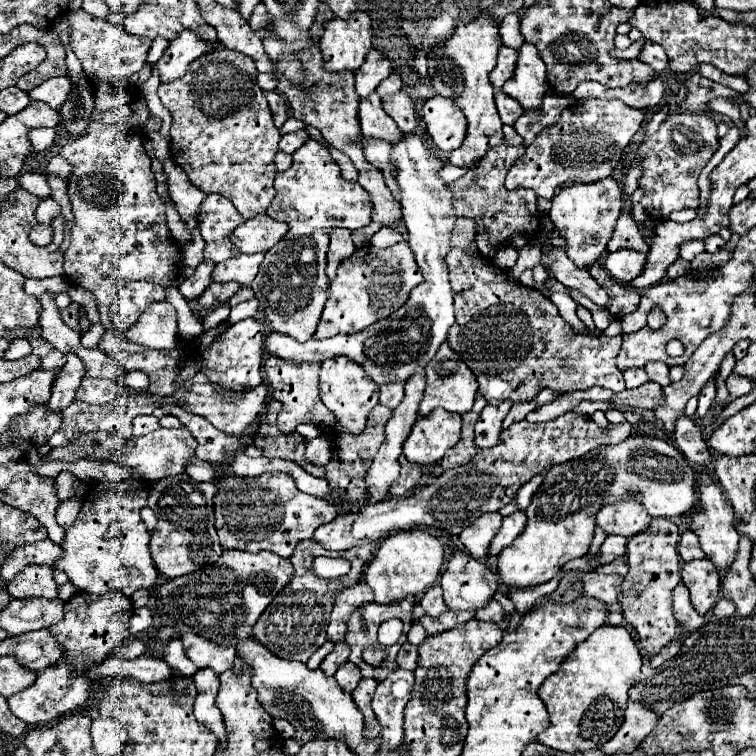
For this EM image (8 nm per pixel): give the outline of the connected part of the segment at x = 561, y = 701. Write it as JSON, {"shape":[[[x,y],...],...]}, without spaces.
{"shape":[[[600,626],[568,654],[560,670],[544,680],[538,696],[550,714],[550,726],[538,734],[538,742],[562,752],[584,752],[602,748],[624,720],[628,690],[640,680],[642,656],[622,626]]]}

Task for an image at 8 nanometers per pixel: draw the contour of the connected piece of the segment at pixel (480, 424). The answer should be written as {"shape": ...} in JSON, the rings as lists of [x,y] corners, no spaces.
{"shape":[[[502,402],[498,406],[492,406],[488,404],[478,422],[476,422],[476,446],[478,448],[492,448],[494,444],[500,442],[500,432],[502,432],[502,420],[506,418],[508,410],[510,410],[512,404],[508,402]]]}

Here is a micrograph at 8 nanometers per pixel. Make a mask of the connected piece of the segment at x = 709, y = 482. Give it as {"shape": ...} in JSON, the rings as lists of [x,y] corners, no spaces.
{"shape":[[[702,472],[698,478],[698,494],[700,494],[698,498],[700,512],[694,514],[690,528],[698,536],[706,556],[716,564],[718,570],[724,570],[726,566],[732,564],[732,558],[736,556],[736,544],[740,540],[740,534],[734,528],[734,508],[726,502],[720,486],[706,472]]]}

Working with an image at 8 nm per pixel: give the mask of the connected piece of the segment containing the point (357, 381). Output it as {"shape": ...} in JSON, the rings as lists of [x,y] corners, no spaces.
{"shape":[[[346,356],[324,360],[319,372],[319,387],[320,400],[332,414],[336,414],[340,426],[348,428],[350,432],[364,430],[368,414],[378,404],[378,384],[372,378],[368,378],[364,368],[360,368],[354,360]]]}

